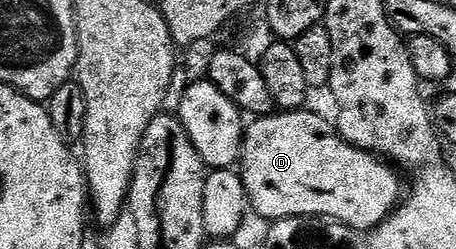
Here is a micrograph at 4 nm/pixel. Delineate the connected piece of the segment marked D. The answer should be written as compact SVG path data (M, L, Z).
M309 110L262 115L254 118L250 127L248 124L244 128L239 174L247 189L252 214L262 215L268 221L312 215L319 219L333 219L358 233L372 232L403 198L403 183L401 187L398 172L384 158L350 145L330 120L328 123L323 116Z

